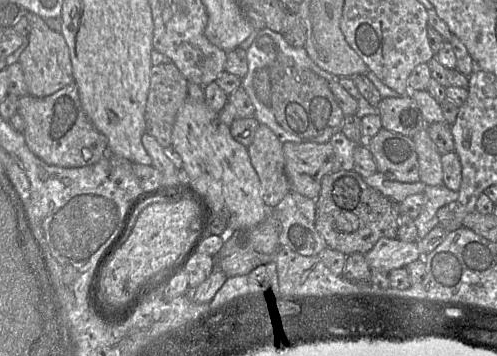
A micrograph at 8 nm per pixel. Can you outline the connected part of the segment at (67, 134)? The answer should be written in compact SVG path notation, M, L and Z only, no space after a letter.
M75 82L47 97L19 97L17 112L25 121L23 135L28 148L49 165L83 167L94 165L108 155L107 137L96 129L85 114Z

